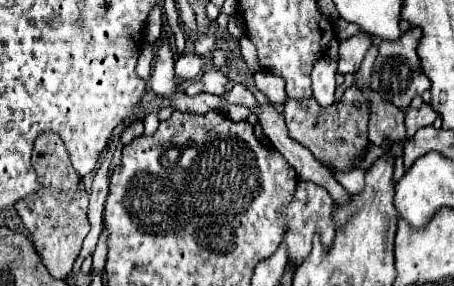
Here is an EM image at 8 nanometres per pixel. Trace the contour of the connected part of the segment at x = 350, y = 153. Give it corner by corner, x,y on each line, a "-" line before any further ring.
352,84
344,90
344,96
338,106
322,108
314,98
304,100
288,100
284,104
284,120
288,126
288,134
308,148
316,160
332,166
338,172
350,172
354,168
356,158
370,144
368,140
368,108
362,92

